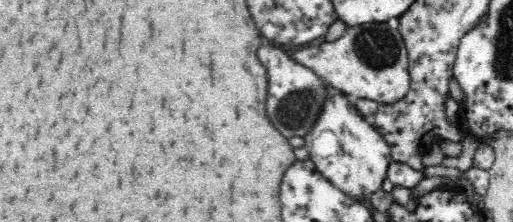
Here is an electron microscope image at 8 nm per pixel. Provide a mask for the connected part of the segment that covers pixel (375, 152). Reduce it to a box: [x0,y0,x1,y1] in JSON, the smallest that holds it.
[303,85,392,201]

